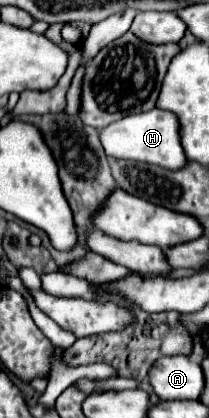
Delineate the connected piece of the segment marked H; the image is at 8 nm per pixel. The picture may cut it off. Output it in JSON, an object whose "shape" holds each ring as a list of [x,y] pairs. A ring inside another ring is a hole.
{"shape":[[[160,108],[112,122],[104,130],[100,130],[100,142],[106,154],[114,158],[156,164],[168,170],[180,170],[188,162],[188,158],[184,158],[184,148],[180,144],[180,122],[176,120],[176,114]]]}

